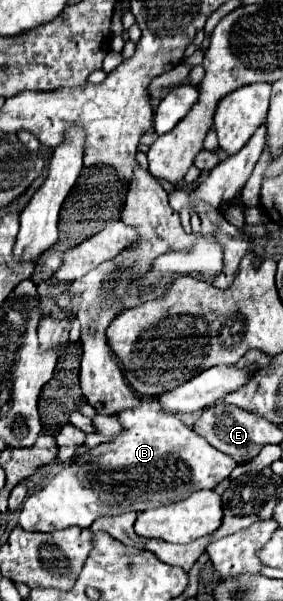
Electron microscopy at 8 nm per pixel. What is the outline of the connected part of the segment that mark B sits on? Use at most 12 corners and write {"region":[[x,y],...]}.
{"region":[[157,398],[19,512],[89,528],[213,490],[237,462]]}

